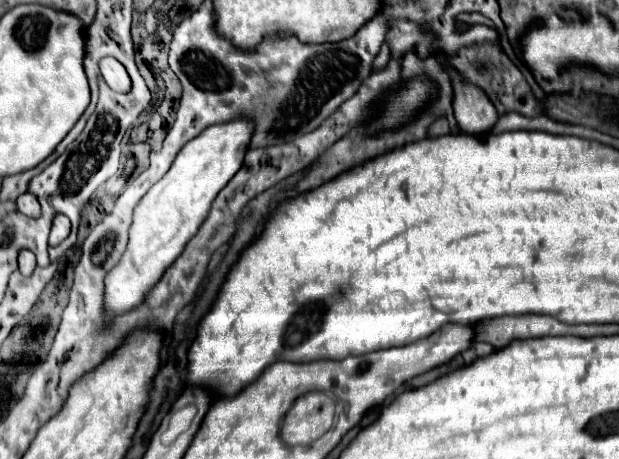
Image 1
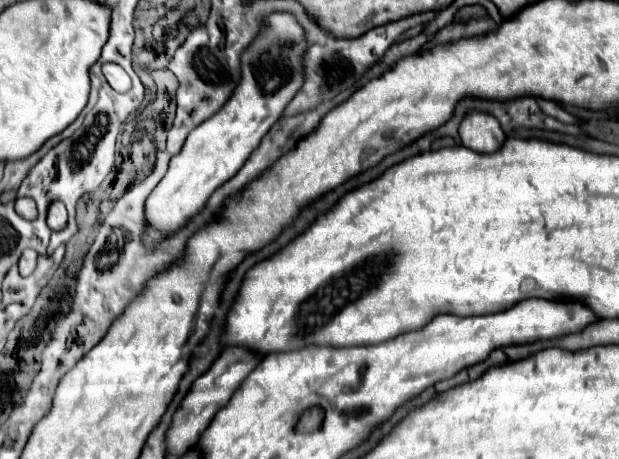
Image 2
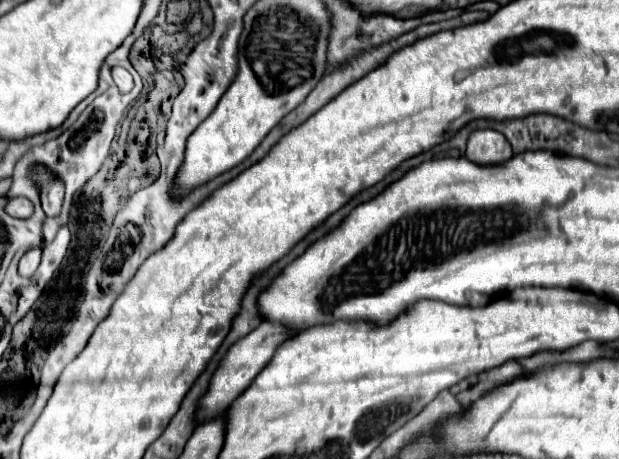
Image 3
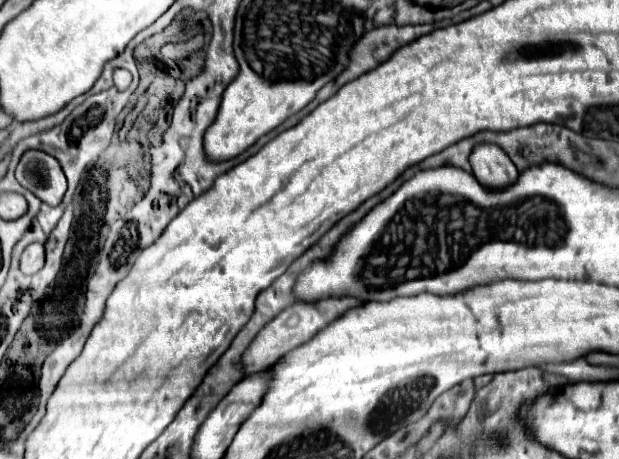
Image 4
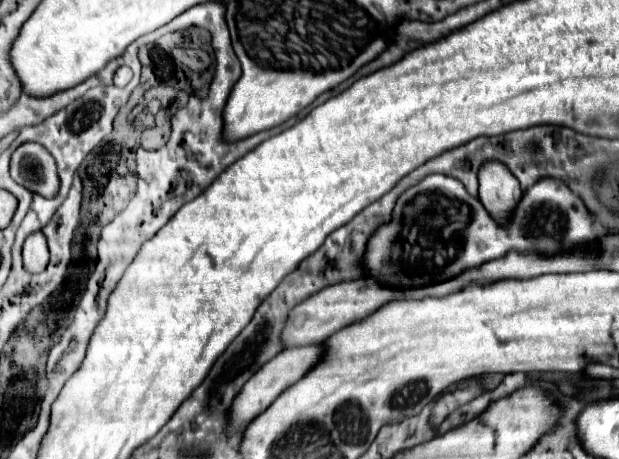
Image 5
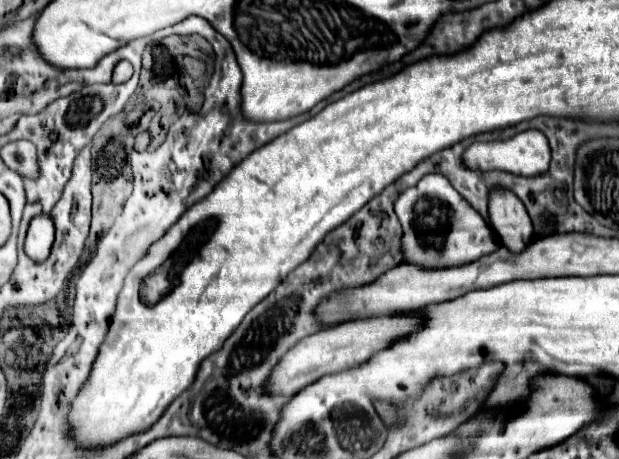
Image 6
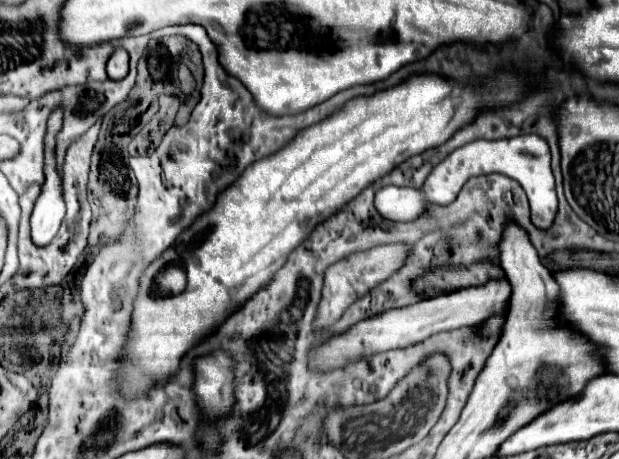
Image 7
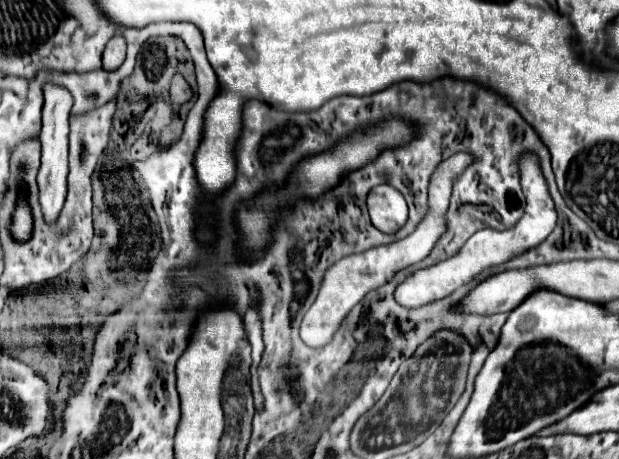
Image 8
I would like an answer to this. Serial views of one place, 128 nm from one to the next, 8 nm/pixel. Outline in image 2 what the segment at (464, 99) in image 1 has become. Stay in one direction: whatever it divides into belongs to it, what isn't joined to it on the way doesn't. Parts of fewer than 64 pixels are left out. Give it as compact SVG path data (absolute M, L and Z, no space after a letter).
M470 112L460 124L462 144L480 154L492 154L506 142L506 134L498 120L484 112Z

